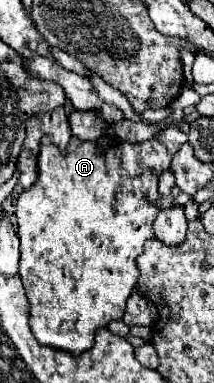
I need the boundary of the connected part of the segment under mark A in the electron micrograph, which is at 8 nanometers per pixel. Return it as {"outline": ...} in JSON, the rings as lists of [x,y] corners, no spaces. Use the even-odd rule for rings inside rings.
{"outline":[[[166,127],[162,129],[156,137],[140,143],[126,143],[126,141],[114,141],[106,149],[100,149],[96,141],[82,141],[78,137],[72,137],[66,153],[62,153],[56,145],[50,143],[48,135],[42,137],[40,141],[40,151],[38,151],[38,179],[30,189],[24,189],[18,197],[16,205],[16,217],[18,217],[18,237],[20,237],[20,277],[24,283],[26,299],[30,303],[30,329],[34,337],[38,339],[40,345],[48,345],[54,349],[64,349],[68,353],[80,355],[82,351],[90,349],[94,343],[94,333],[100,327],[106,327],[114,319],[122,319],[126,311],[126,299],[134,291],[134,283],[138,281],[138,267],[136,267],[136,257],[142,253],[144,241],[154,237],[154,219],[160,213],[160,207],[154,203],[160,199],[158,193],[158,177],[170,167],[172,155],[188,141],[188,135],[182,133],[178,127]]]}

